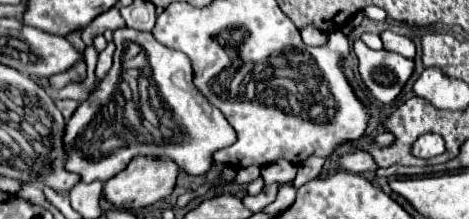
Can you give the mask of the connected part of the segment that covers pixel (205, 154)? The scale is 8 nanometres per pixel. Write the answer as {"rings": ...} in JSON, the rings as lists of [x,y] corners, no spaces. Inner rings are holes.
{"rings":[[[132,28],[116,30],[114,44],[114,66],[100,82],[100,86],[78,106],[74,116],[68,120],[64,136],[64,146],[68,150],[68,170],[80,174],[84,182],[94,182],[96,178],[106,182],[124,170],[132,158],[148,156],[168,158],[186,174],[204,176],[214,164],[214,152],[236,142],[236,130],[230,126],[224,114],[220,114],[220,110],[216,110],[216,106],[212,106],[194,86],[190,58],[160,44],[152,32],[140,32]]]}

